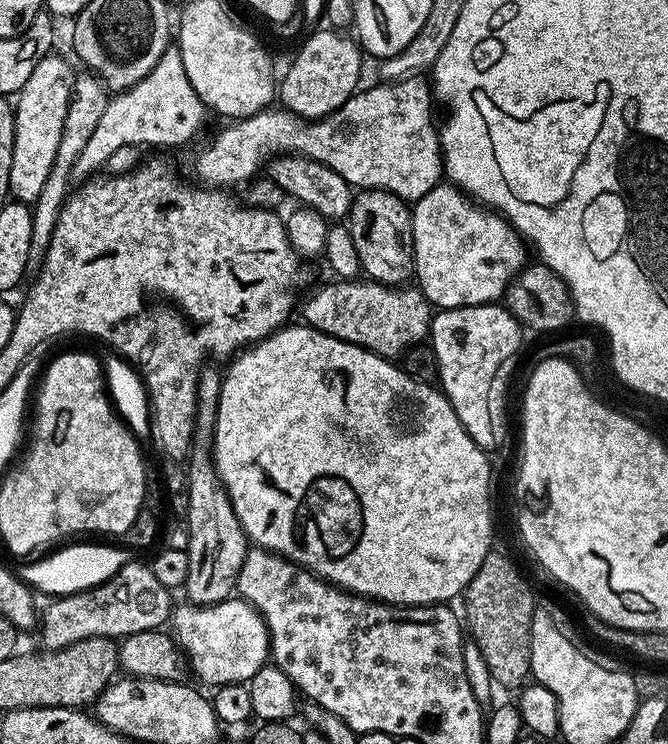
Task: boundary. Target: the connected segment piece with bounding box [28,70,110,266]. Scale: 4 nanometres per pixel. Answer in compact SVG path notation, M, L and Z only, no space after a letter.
M80 70L72 77L72 97L70 106L66 106L66 122L62 126L62 142L58 142L58 154L54 158L54 166L50 170L50 178L46 178L46 186L42 186L42 194L38 194L32 209L32 245L30 246L29 265L39 265L44 259L44 251L48 249L50 238L54 234L54 226L58 222L60 207L70 195L71 167L86 147L86 142L93 137L98 121L106 111L110 93L103 82L93 72Z

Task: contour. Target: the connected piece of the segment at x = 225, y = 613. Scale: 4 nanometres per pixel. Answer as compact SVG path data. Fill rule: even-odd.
M239 598L204 607L189 602L177 603L170 617L170 632L186 657L191 675L193 672L201 685L243 684L270 660L266 622L251 604Z

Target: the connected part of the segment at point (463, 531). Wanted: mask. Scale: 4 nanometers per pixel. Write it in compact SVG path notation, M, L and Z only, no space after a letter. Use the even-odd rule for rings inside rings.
M303 322L289 323L273 332L272 335L267 336L265 340L260 340L257 344L243 349L228 366L228 370L226 368L223 373L221 397L218 398L218 416L214 429L212 460L216 465L218 475L220 475L220 482L224 485L225 491L228 492L228 498L233 504L234 514L241 524L241 529L255 547L264 548L267 552L277 552L279 556L286 557L287 560L300 565L307 572L313 572L320 579L335 584L336 587L343 588L346 592L354 592L358 596L367 596L369 600L378 600L381 604L398 604L401 606L444 604L445 602L452 602L448 600L454 599L455 596L457 599L464 592L468 583L478 573L478 568L482 566L483 559L494 548L494 544L492 544L492 468L488 465L489 453L478 447L470 438L470 434L466 434L462 422L458 422L458 414L454 414L450 402L444 397L443 391L439 387L422 380L410 378L410 374L406 374L403 367L391 359L374 354L357 344L342 342L330 334L322 334L318 329L309 328Z

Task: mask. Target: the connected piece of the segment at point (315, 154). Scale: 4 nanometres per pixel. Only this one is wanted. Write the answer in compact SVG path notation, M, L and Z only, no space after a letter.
M417 75L406 77L404 80L377 82L373 88L365 87L357 91L341 108L334 110L330 115L311 123L301 120L283 106L269 106L258 114L229 123L229 128L222 129L197 154L195 179L201 185L221 190L231 189L231 184L244 186L273 158L281 154L296 153L324 163L330 170L341 175L353 189L377 188L393 192L405 202L418 201L430 189L441 183L444 176L444 154L440 151L440 133L438 124L432 121L434 93L429 81L422 79L424 78Z

